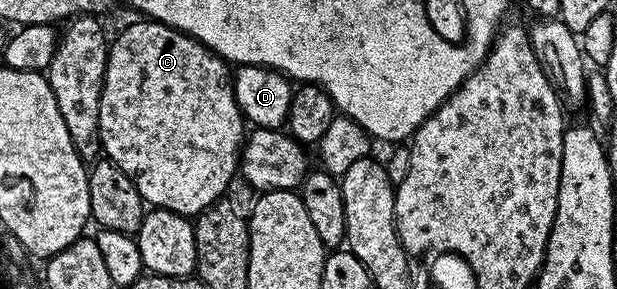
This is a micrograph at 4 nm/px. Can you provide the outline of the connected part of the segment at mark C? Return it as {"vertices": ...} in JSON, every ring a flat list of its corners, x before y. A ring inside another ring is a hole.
{"vertices":[[139,21,133,26,126,27,116,39,113,37,108,48,108,63,104,73,104,87,100,101,100,144,107,161,122,168,122,172,126,172,126,176,130,176,130,180,134,180,134,188,138,188,138,192,144,197,145,203,149,207,157,210,169,210,172,213,185,216,195,216,213,206,215,202,221,201,227,195,224,193,227,192,232,177,235,179,238,174,240,152,246,137,246,123,244,115,238,108,238,100,234,96,233,75,230,73,229,63,225,59,208,49,207,46,197,42,196,39,191,38,190,35,161,22]]}

